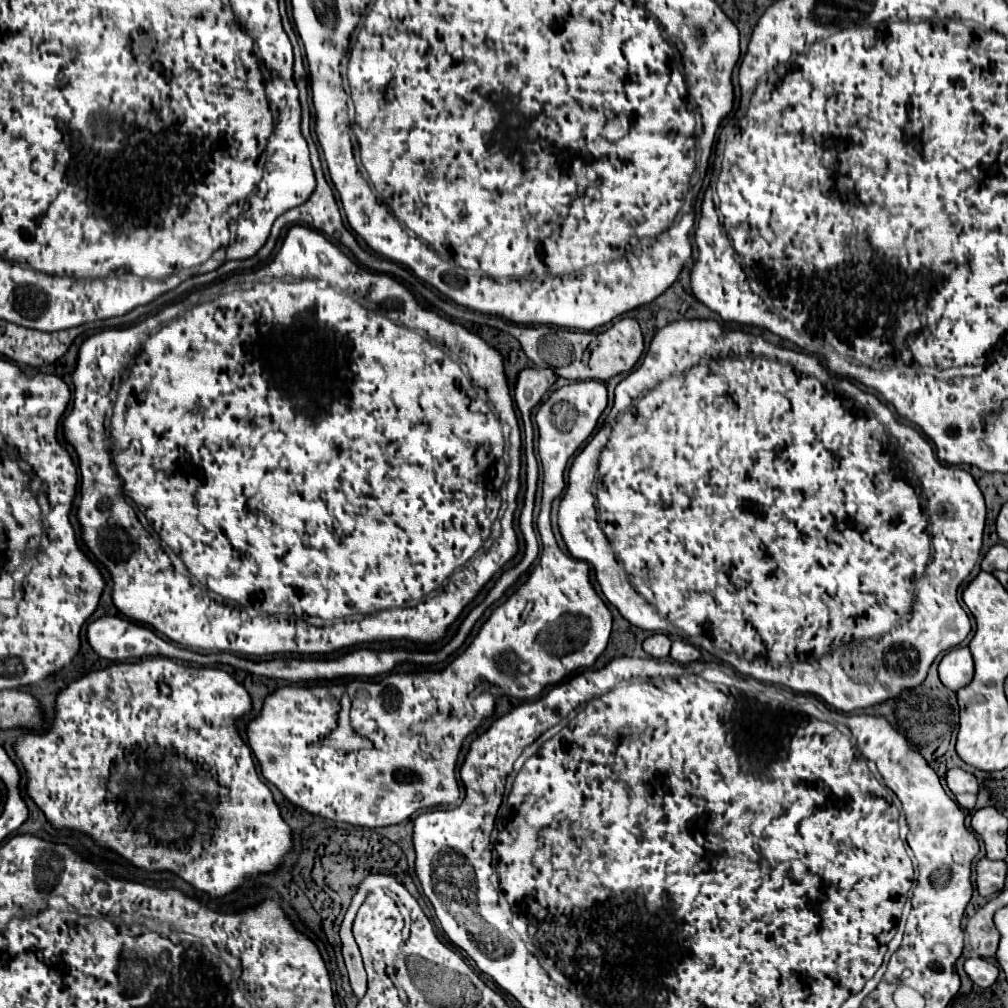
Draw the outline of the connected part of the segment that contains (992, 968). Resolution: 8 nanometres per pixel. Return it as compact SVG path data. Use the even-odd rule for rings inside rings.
M970 957L964 963L964 971L978 987L984 987L984 989L990 987L998 979L998 967L986 959L980 959L980 957Z

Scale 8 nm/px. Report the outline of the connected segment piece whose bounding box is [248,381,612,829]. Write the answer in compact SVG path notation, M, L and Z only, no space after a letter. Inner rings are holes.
M578 381L566 385L550 395L546 403L540 405L536 413L538 425L538 453L544 469L542 485L542 509L538 517L538 531L542 539L542 555L530 573L528 581L504 603L490 619L482 625L470 647L456 657L440 673L390 673L382 681L348 681L344 685L288 685L276 689L266 697L260 717L248 725L248 743L260 763L262 775L280 789L280 793L294 805L306 809L312 815L324 819L342 821L360 827L386 827L408 819L414 811L430 809L438 805L452 805L458 801L458 781L456 781L456 759L462 741L472 733L484 717L494 713L494 695L488 693L488 685L506 691L516 699L536 699L546 689L546 685L560 683L564 677L578 669L588 669L594 665L598 655L606 649L612 631L612 613L596 593L590 581L590 567L570 555L564 555L554 539L550 525L552 501L564 489L564 469L568 459L576 449L590 437L596 429L600 415L608 405L606 387L600 381ZM532 603L534 609L526 621L522 621L524 605ZM348 693L352 699L352 727L358 735L370 739L374 749L370 751L336 751L328 745L316 745L318 739L330 735L338 725L338 703L340 697Z

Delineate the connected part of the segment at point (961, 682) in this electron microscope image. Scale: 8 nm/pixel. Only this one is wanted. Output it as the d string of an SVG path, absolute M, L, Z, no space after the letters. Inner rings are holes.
M956 647L948 651L940 661L940 681L950 691L958 691L966 687L974 677L974 661L968 647Z

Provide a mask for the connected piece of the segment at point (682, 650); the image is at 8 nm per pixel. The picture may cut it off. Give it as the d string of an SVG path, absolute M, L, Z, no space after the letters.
M674 639L674 641L672 641L670 657L672 657L676 663L686 665L686 663L698 661L698 659L700 659L700 651L698 651L694 645L690 645L690 643L682 641L682 639Z

